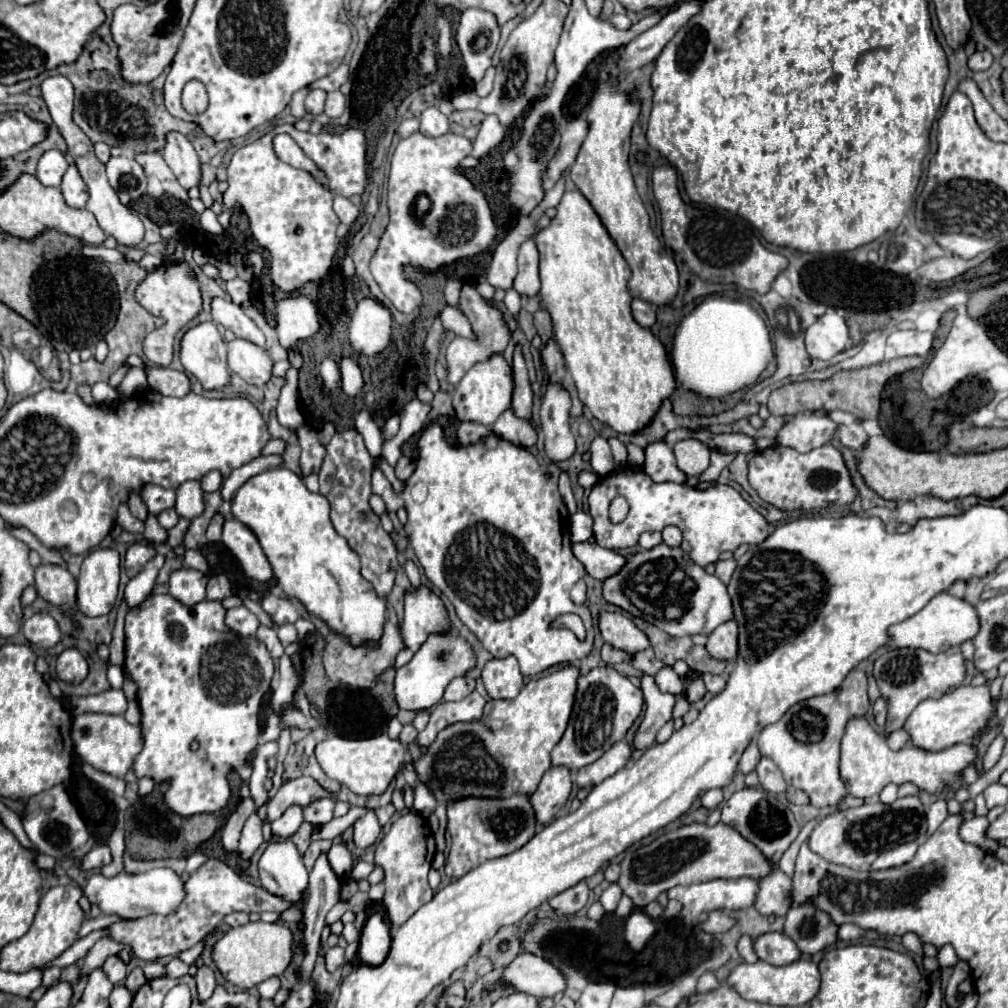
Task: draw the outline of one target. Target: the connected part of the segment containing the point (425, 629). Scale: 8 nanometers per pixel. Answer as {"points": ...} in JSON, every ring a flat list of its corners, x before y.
{"points":[[421,586,405,596,405,620,401,626,405,648,417,652,429,632,441,632,447,628,451,626,445,606,441,598,437,598,431,590]]}

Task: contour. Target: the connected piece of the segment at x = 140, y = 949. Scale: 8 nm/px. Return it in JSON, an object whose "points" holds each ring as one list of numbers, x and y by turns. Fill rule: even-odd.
{"points":[[211,858,199,870,195,870,185,882,187,896,181,902,181,908,171,916,147,916,141,920,127,920,111,924,111,938,123,944,129,944,137,958,149,962,165,956,179,956,181,952,193,948,199,940,203,940,219,922,225,920,231,912,283,912,291,906,303,906,307,902,307,892,299,902,287,902,281,896,267,892,263,886,255,886,247,882,241,874,229,868,225,862]]}

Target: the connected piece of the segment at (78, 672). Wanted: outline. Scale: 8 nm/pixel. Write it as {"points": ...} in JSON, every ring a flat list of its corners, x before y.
{"points":[[67,648,57,658,57,676,63,682,79,684,87,676,87,660,81,656,77,648]]}

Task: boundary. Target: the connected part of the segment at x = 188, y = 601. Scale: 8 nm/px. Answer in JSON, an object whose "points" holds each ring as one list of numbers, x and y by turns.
{"points":[[181,568,171,574,169,584,171,584,171,596,177,598,185,606,195,606,205,600,207,574,203,574,203,572,197,572,191,568]]}

